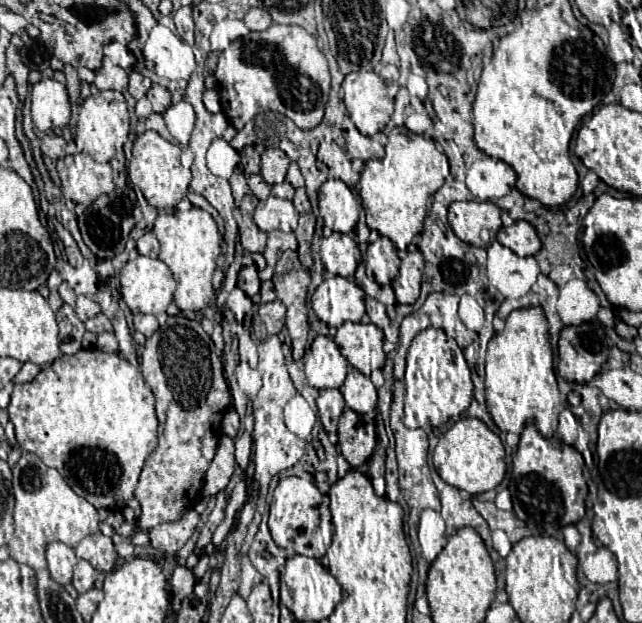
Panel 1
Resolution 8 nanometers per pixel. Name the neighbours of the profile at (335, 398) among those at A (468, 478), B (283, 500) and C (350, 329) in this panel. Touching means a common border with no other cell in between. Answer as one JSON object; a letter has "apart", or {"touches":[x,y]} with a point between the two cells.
{"A":"apart","B":"apart","C":"apart"}

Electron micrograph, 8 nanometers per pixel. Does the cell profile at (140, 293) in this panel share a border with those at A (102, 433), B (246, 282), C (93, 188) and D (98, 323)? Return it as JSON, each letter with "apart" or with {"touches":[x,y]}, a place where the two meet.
{"A":"apart","B":"apart","C":"apart","D":"apart"}

